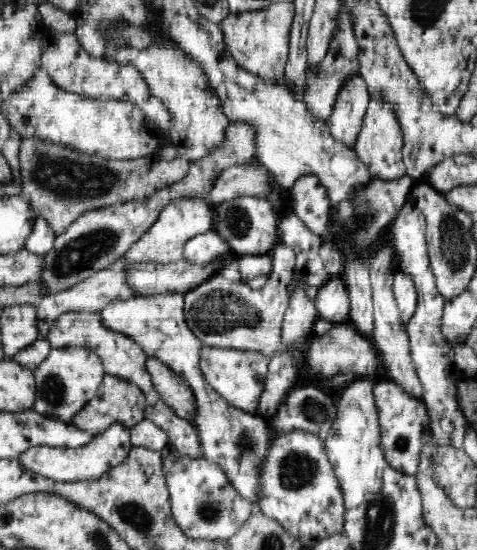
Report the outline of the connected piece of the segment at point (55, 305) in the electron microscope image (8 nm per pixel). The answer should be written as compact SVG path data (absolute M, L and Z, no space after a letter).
M123 257L115 260L109 268L95 272L90 275L90 278L74 284L67 290L48 294L36 306L36 323L38 324L38 338L47 340L50 334L51 327L57 322L62 315L70 314L71 312L100 312L109 303L115 300L125 300L135 295L135 292L128 287L124 280L124 269L127 268L128 262L125 262Z

